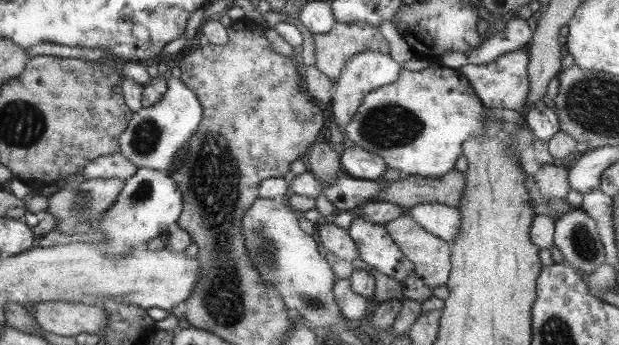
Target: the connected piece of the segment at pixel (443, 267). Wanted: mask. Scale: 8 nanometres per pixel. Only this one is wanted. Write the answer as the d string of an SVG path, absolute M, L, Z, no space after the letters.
M407 213L394 217L383 224L387 234L399 246L399 251L414 265L415 274L424 282L428 289L445 285L451 273L451 246L439 236L425 232Z

